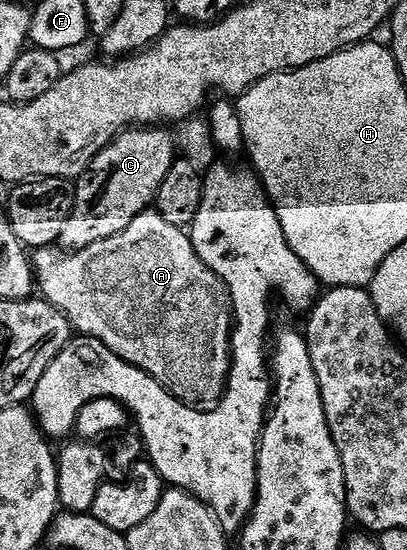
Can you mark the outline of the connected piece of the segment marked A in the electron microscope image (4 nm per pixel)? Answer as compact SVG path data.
M146 212L135 216L135 220L131 220L131 224L127 224L127 228L123 228L123 232L119 232L107 240L99 240L99 244L91 244L87 248L72 252L58 252L53 248L41 248L32 255L31 261L40 297L44 298L46 302L50 302L55 308L59 308L59 312L63 312L63 316L67 316L67 320L78 335L99 340L107 348L111 348L111 352L115 352L115 356L119 356L127 364L151 375L168 394L175 396L185 406L212 408L220 402L221 397L225 395L225 386L229 382L229 370L233 367L233 327L235 325L233 301L229 295L227 284L223 284L223 280L219 280L219 276L215 276L215 272L211 272L211 268L207 268L207 264L203 264L203 260L199 260L193 247L192 237L182 227L167 224L167 220L163 220L163 216L159 216L156 212Z

